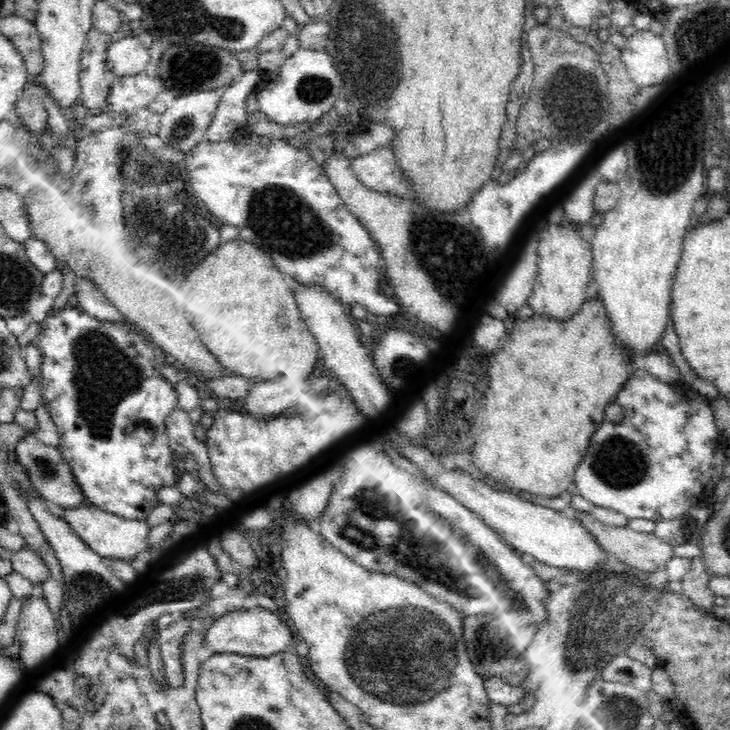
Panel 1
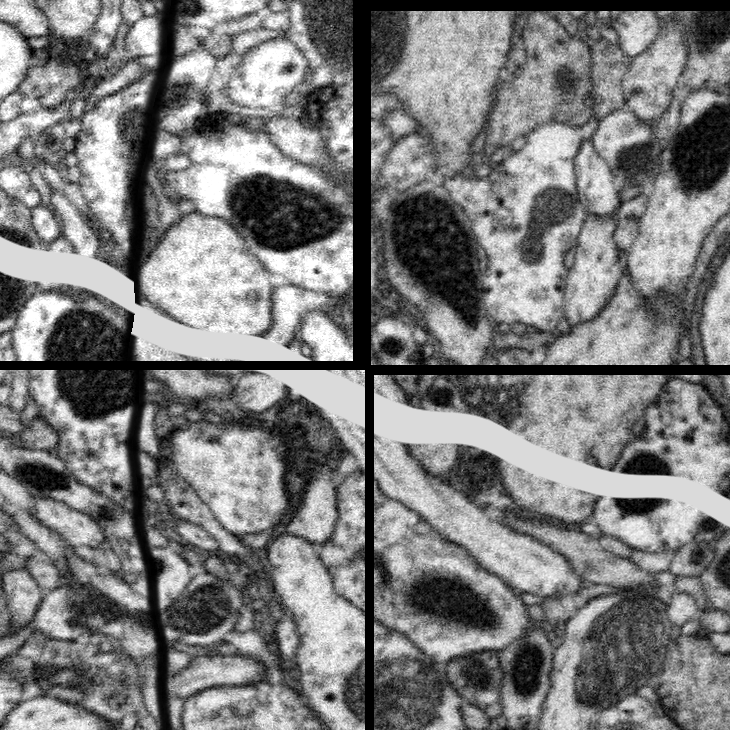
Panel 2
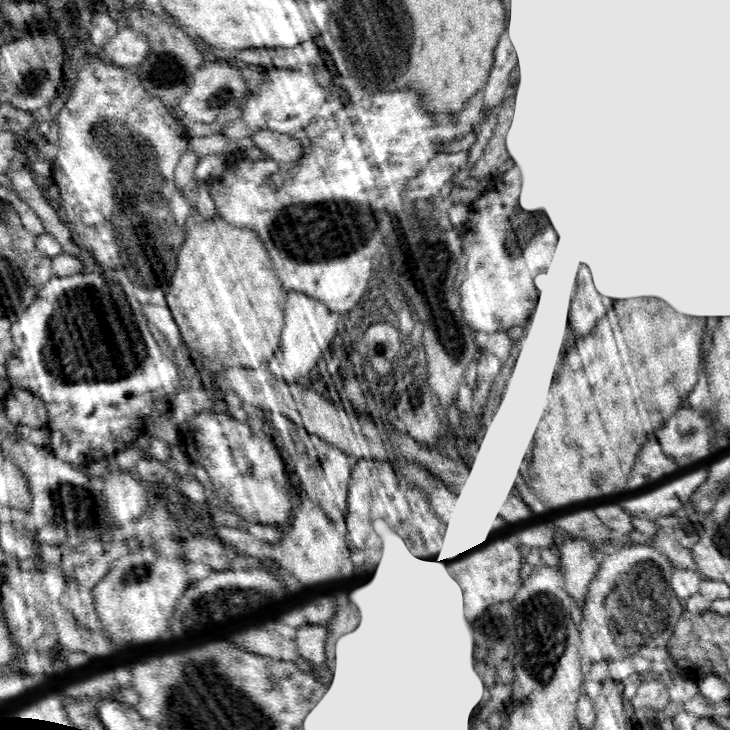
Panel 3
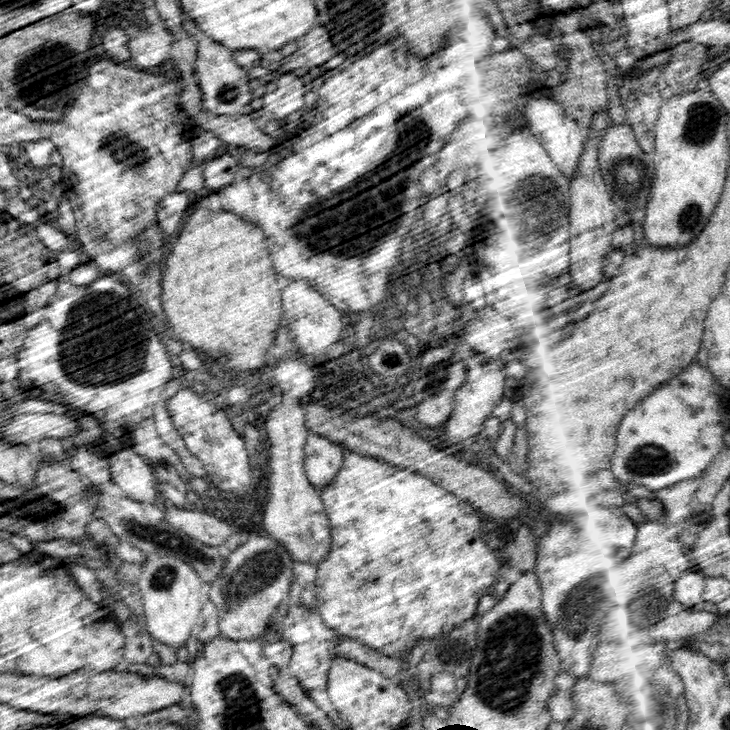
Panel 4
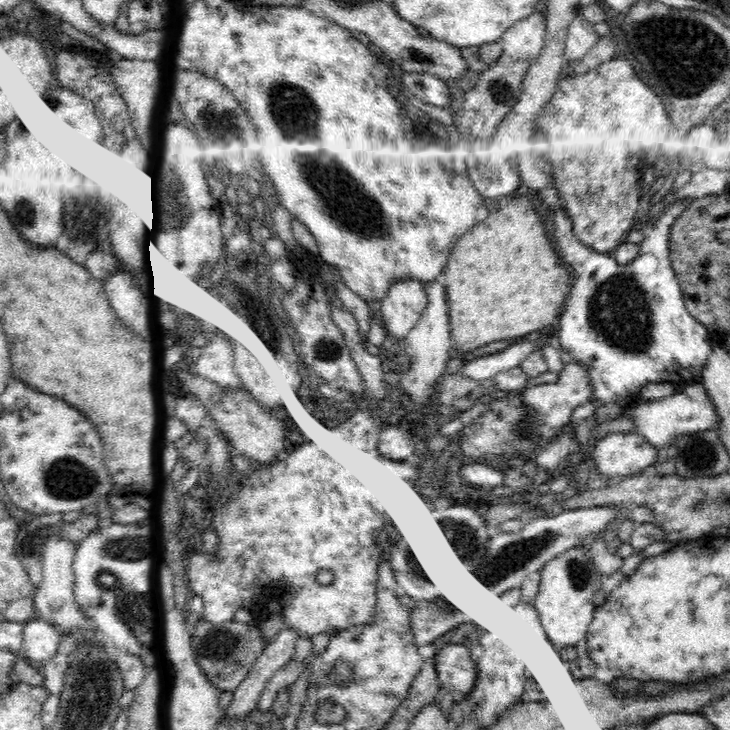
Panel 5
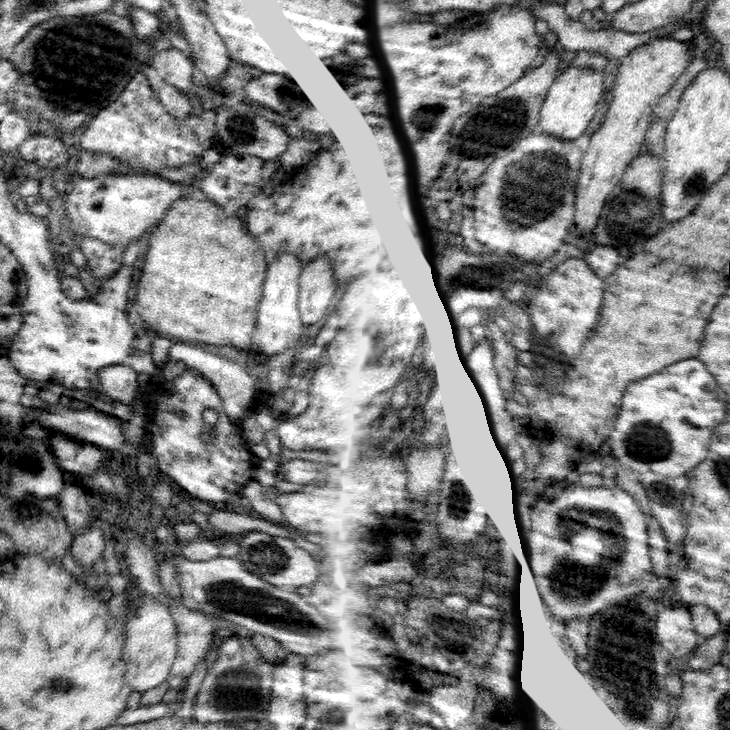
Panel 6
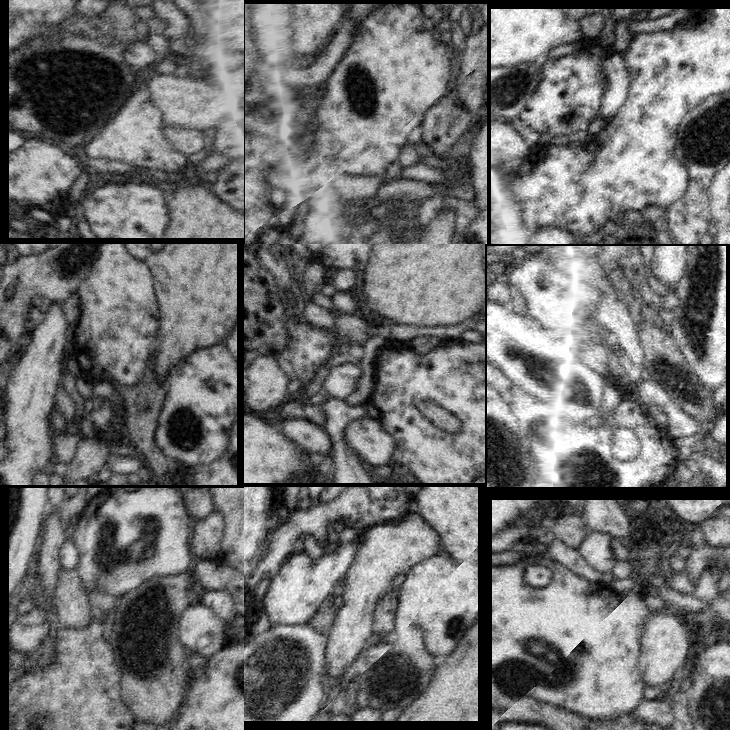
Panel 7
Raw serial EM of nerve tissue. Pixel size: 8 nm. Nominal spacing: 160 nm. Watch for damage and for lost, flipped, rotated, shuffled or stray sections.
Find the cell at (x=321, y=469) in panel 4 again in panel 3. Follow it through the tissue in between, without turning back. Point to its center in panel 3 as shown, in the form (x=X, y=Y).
(x=327, y=475)

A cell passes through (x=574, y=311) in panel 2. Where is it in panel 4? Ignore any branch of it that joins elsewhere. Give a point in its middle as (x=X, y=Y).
(x=593, y=215)

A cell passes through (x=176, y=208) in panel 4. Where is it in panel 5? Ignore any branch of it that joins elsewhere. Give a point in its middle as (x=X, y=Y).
(x=626, y=324)

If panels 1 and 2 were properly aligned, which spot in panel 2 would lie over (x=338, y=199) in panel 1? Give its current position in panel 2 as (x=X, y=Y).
(x=313, y=178)

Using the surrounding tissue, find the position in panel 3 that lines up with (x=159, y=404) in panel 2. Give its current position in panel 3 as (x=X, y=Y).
(x=185, y=388)

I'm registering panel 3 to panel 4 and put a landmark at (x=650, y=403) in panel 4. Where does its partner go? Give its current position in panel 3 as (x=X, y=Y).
(x=653, y=445)

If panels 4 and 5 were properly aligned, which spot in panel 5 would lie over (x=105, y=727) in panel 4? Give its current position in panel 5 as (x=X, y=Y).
(x=619, y=714)

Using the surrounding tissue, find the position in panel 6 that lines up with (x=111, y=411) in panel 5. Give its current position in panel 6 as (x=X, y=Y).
(x=603, y=387)

